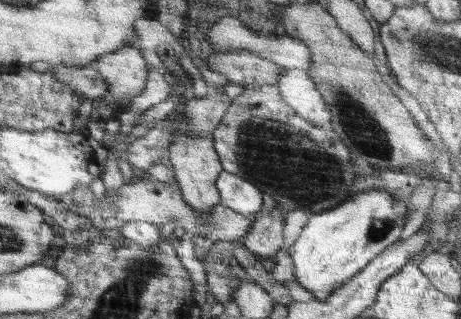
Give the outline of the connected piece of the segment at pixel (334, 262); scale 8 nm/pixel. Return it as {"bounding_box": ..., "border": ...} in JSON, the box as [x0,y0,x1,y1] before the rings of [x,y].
{"bounding_box":[291,191,409,300],"border":[[[368,191],[349,198],[347,204],[329,210],[327,214],[311,216],[293,244],[291,258],[294,275],[305,290],[317,300],[329,298],[333,290],[349,283],[355,274],[364,270],[383,250],[399,240],[403,226],[408,222],[409,212],[399,206],[384,191]]]}

